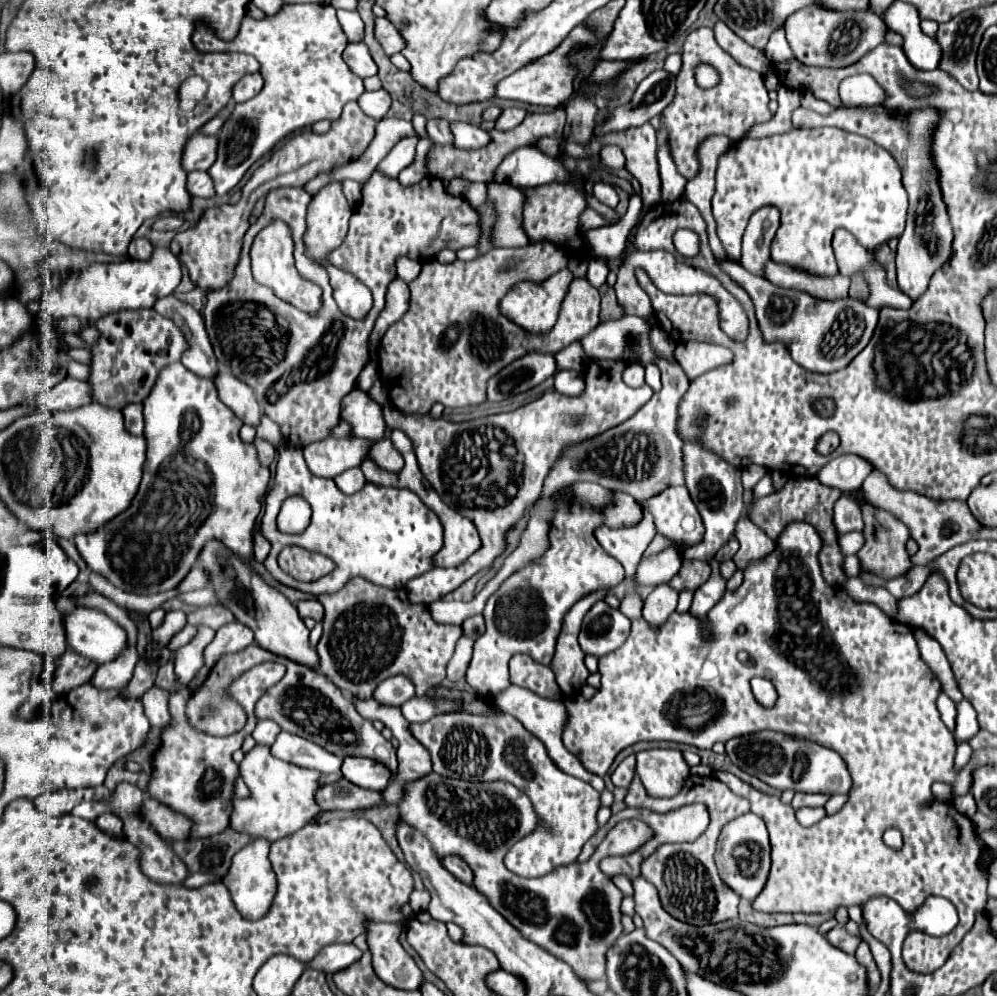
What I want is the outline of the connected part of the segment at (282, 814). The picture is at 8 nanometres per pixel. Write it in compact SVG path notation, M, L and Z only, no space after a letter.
M257 744L251 752L245 754L243 762L239 764L239 770L241 778L251 790L251 798L235 800L231 828L251 834L253 838L267 838L269 842L275 842L277 838L285 838L297 832L321 812L315 794L321 788L321 778L325 776L323 772L283 762L271 754L271 746L261 744Z

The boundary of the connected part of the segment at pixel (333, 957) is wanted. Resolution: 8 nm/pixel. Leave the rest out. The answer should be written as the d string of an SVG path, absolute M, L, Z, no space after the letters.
M329 944L309 962L309 968L335 974L351 966L357 958L361 958L361 954L363 952L355 944Z

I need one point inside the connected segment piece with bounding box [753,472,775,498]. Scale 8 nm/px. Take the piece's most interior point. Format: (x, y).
(765, 486)

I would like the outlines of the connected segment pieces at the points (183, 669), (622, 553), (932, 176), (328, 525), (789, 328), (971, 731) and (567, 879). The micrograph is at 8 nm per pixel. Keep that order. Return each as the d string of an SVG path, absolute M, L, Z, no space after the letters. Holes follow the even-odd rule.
M201 626L199 634L187 646L181 646L179 650L175 650L175 674L178 682L183 686L187 686L203 666L203 650L213 640L213 636L215 632L211 628Z
M645 510L645 518L635 528L607 530L605 526L601 526L595 530L595 538L599 540L599 544L605 548L607 554L621 562L627 578L635 576L641 554L657 534L657 528L653 524L655 524L653 516Z
M855 106L847 110L837 110L829 116L821 116L817 112L797 108L793 112L793 126L801 128L819 128L819 126L833 126L845 132L853 132L865 136L897 158L897 164L903 172L903 184L907 184L909 194L909 214L907 214L907 228L899 238L897 246L897 282L899 288L911 298L917 300L929 286L929 280L935 270L939 270L951 256L953 244L953 228L949 222L947 206L943 202L943 194L939 188L939 170L933 162L931 154L931 140L933 128L939 122L939 110L933 106L913 110L909 114L889 114L883 106Z
M285 442L279 446L277 452L277 476L271 492L265 498L265 514L261 518L261 534L271 544L271 552L263 564L277 582L319 596L325 592L341 590L341 586L345 586L345 582L355 576L367 578L369 582L379 586L399 588L405 586L411 578L417 578L433 568L433 556L443 548L443 530L437 514L433 514L433 510L429 510L417 498L417 494L413 494L411 490L365 484L365 488L357 494L345 496L341 494L341 490L337 490L333 480L319 478L307 468L301 446ZM293 494L301 494L309 500L313 518L303 534L281 534L277 530L275 518L283 500ZM291 544L331 558L335 562L335 570L315 582L293 580L277 564L279 548Z
M719 262L719 264L753 298L763 336L769 338L769 342L775 342L775 340L789 342L789 352L793 360L803 368L819 374L837 372L845 368L871 340L871 334L877 326L879 312L869 308L867 304L853 300L851 296L845 296L841 300L819 300L801 290L779 288L759 276L749 274L745 268L737 268L737 264L725 264L725 262ZM865 318L867 318L867 324L873 324L873 330L867 330Z
M965 698L956 704L956 709L956 727L953 736L955 736L955 742L967 742L979 732L977 712L971 706L971 702Z
M431 772L425 778L421 778L417 782L411 782L405 788L405 798L399 802L399 818L409 822L409 826L421 830L429 838L429 842L433 844L439 858L449 856L449 854L457 854L457 856L469 860L469 866L471 866L471 870L475 874L473 886L481 894L485 894L487 900L491 902L491 906L505 920L509 920L509 924L513 924L527 940L535 942L537 946L545 948L553 956L567 962L581 980L601 980L605 976L605 954L615 944L615 940L623 934L621 910L619 910L623 894L611 882L611 878L601 874L599 862L605 856L629 854L637 846L641 846L641 842L647 842L651 830L649 830L649 826L645 826L645 822L641 822L637 818L619 822L607 834L607 838L599 844L599 848L595 850L595 854L587 862L565 864L565 866L559 866L559 868L555 868L553 872L549 872L545 876L527 880L527 878L521 878L517 874L513 876L505 868L503 856L507 854L511 844L515 844L517 836L525 838L529 832L533 832L537 828L539 818L537 818L537 814L535 814L535 810L531 806L531 800L525 796L525 792L515 788L513 784L505 782L505 780L465 782L465 780L451 780L451 778L445 778L445 776L439 776L439 774Z

